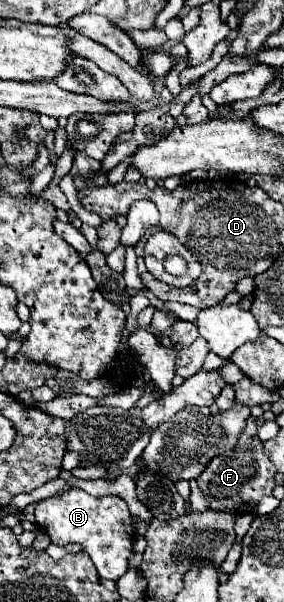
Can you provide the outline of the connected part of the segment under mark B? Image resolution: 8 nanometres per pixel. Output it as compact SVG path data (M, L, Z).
M70 487L68 491L56 493L36 503L36 523L50 535L52 543L56 545L80 543L84 551L90 555L102 579L118 581L126 573L136 533L126 501L122 497L118 495L92 497L78 487Z

